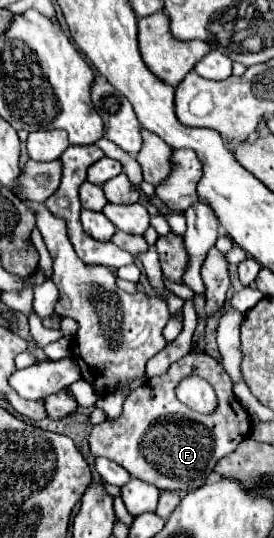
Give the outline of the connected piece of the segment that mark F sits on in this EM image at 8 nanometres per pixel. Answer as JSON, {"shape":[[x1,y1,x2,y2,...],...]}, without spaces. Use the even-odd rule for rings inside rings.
{"shape":[[192,352,174,362,166,374,150,378,144,386,130,392,122,414,114,422,94,426,90,434,90,452,120,464,130,476,154,484,158,490,190,492,206,482,218,460,234,452,248,432,248,412,236,400,230,376,224,372,222,364,216,364,216,360,204,352],[190,372,202,372,216,390,218,406,212,414,194,412,176,400,174,386]]}

